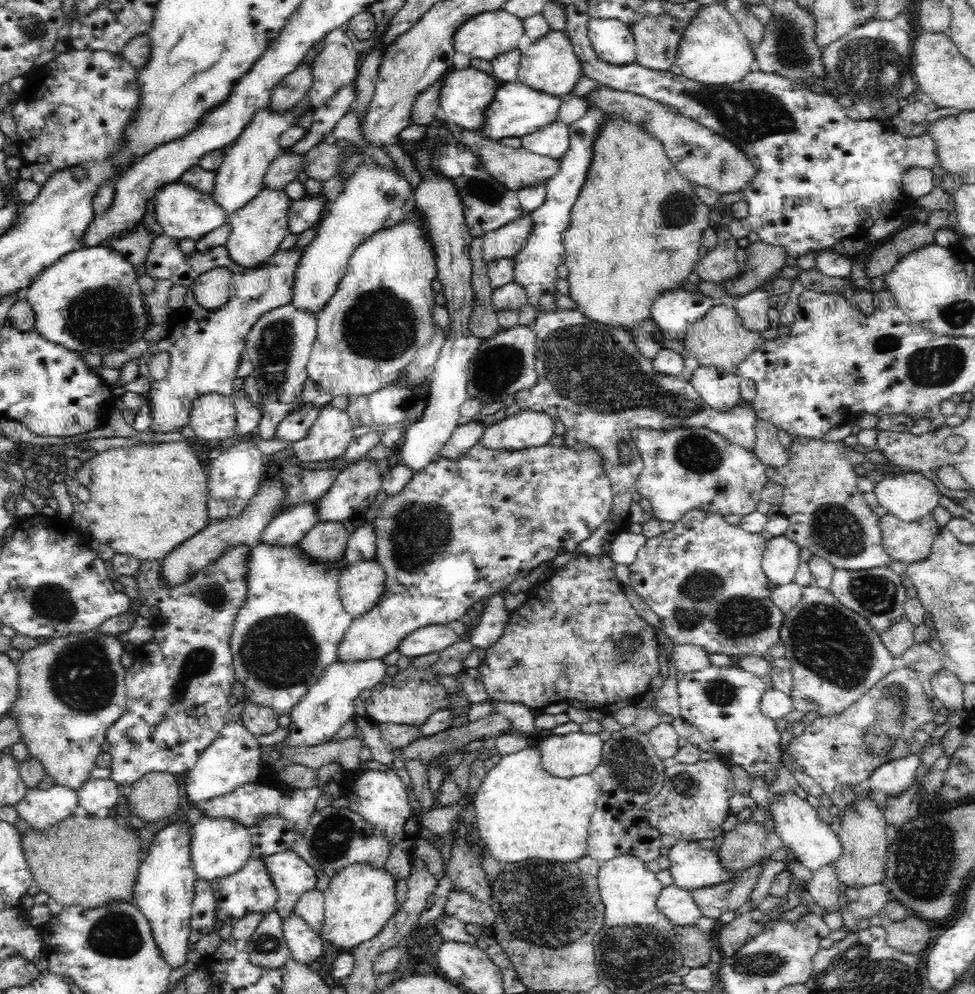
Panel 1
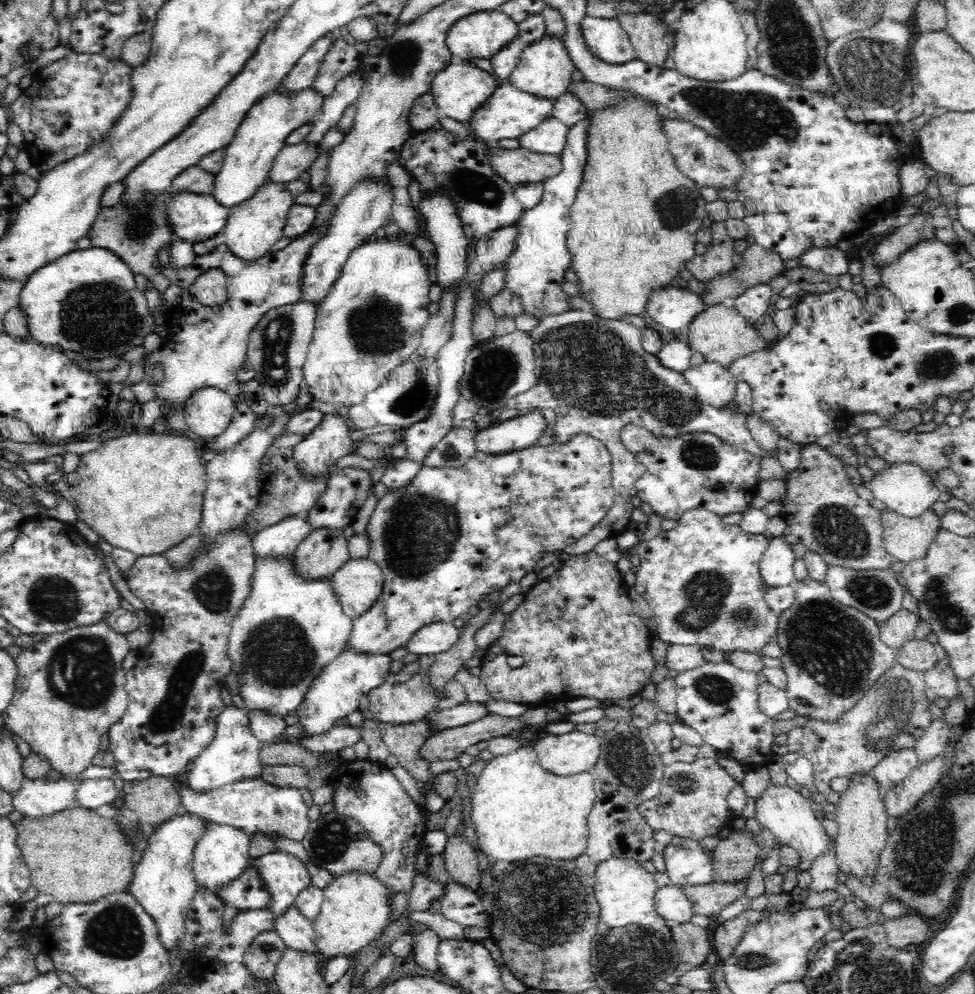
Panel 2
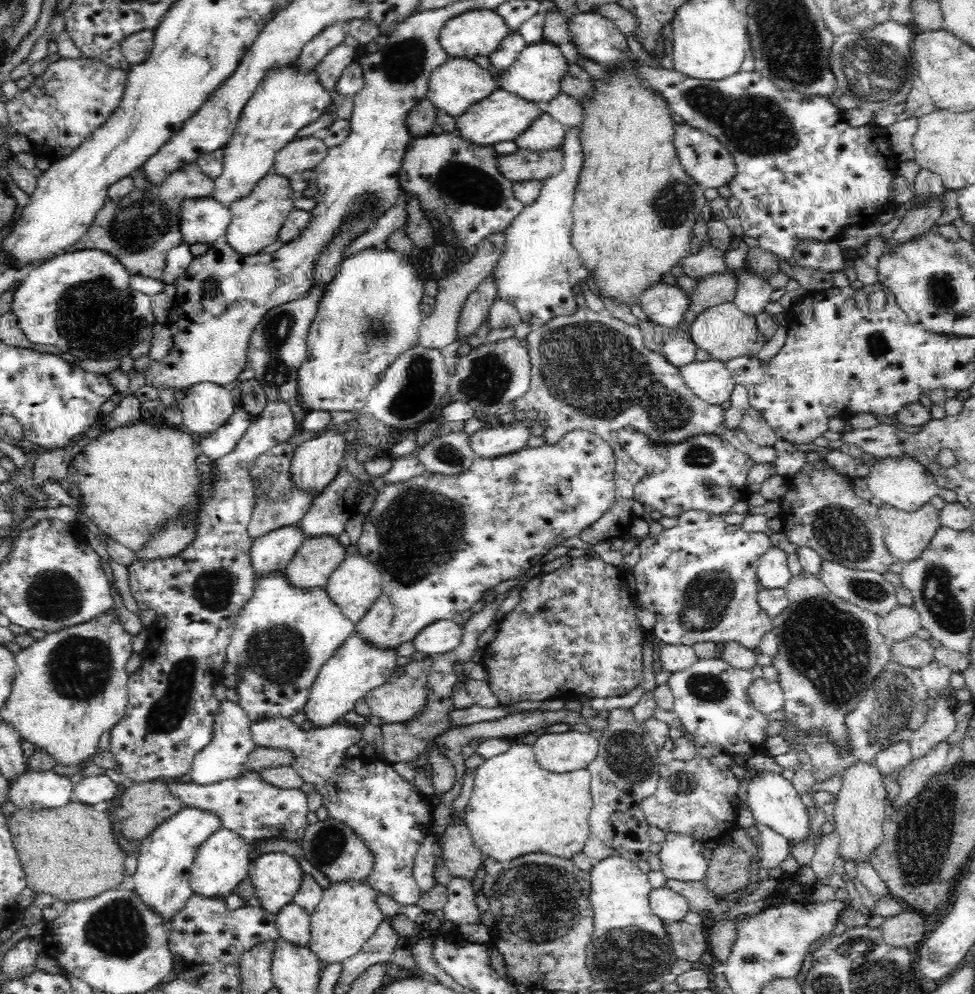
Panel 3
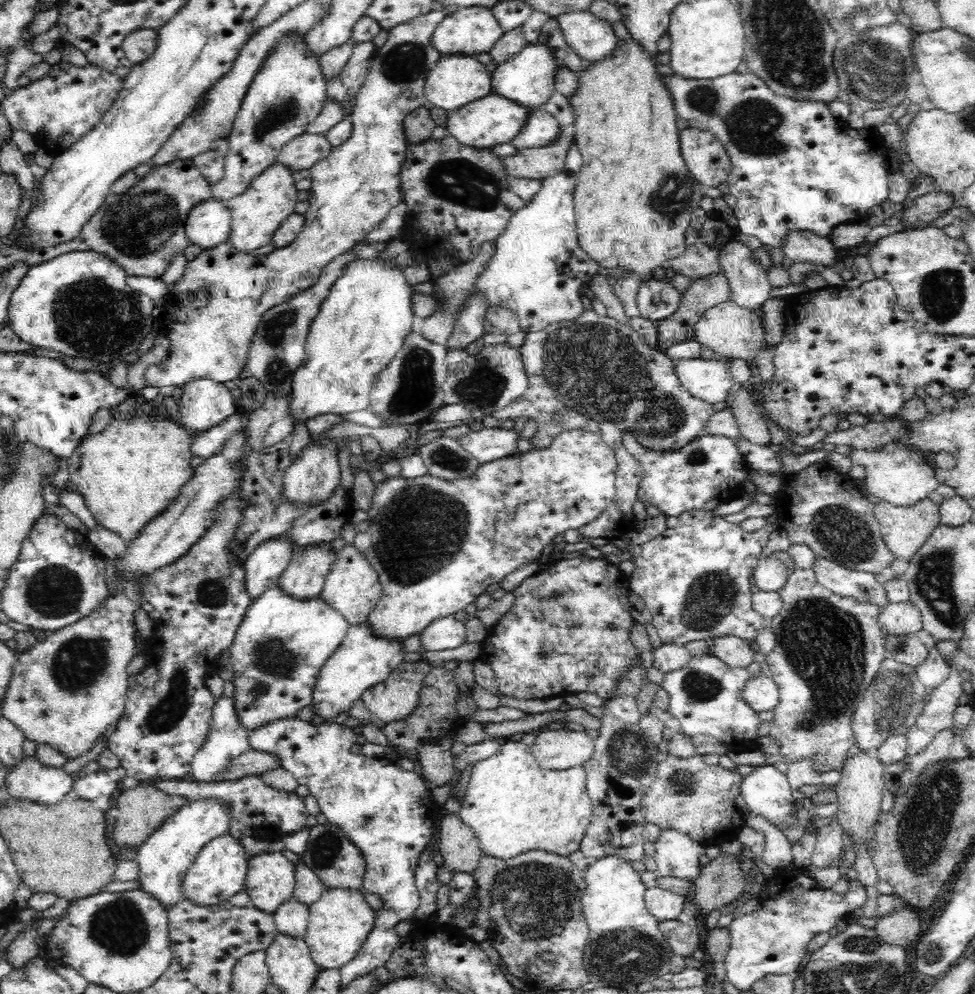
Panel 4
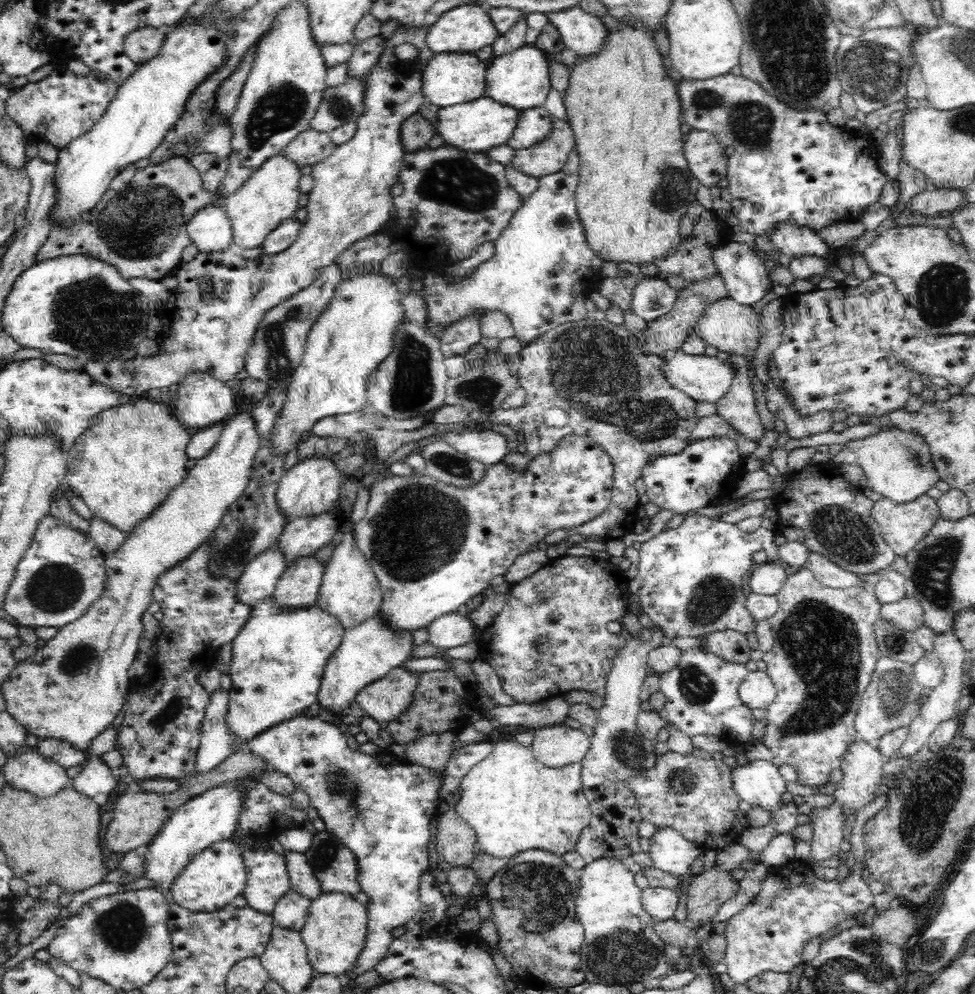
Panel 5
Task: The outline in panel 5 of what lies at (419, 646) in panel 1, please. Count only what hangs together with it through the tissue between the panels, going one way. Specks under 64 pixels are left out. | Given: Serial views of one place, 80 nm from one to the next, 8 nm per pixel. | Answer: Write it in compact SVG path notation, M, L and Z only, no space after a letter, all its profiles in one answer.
M456 612L444 614L433 620L428 626L427 641L436 648L456 648L474 641L472 633L476 626L469 615L462 615Z

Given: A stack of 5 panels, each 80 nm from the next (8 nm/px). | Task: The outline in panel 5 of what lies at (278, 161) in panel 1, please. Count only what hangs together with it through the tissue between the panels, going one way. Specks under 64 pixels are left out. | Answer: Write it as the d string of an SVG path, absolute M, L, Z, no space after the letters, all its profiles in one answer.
M310 128L298 133L294 140L283 148L283 155L298 166L310 166L328 158L336 147L330 133Z

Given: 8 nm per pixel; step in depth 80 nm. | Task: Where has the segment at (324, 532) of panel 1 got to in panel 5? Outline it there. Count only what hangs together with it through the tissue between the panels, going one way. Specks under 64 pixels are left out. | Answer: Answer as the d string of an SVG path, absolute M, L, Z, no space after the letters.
M314 555L300 557L287 566L272 599L280 607L295 609L316 604L325 565Z

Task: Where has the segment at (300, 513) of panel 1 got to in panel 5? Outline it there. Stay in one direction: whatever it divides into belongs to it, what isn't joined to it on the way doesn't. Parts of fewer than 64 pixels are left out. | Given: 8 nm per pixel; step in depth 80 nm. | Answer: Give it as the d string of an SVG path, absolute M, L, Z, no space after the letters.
M268 547L257 554L236 582L236 597L249 607L272 595L288 563L278 547Z

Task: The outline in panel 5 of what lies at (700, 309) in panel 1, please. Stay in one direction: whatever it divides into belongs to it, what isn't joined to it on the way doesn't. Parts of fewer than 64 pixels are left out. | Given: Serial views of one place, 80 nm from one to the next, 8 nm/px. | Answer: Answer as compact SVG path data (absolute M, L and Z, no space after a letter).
M660 276L638 280L632 294L632 311L645 321L651 321L672 310L678 298L678 291L668 285Z

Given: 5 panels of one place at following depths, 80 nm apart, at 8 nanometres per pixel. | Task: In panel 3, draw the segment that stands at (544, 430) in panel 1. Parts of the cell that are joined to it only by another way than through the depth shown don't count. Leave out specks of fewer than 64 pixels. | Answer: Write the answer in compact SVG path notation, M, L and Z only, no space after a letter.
M519 416L512 424L478 430L469 436L469 442L474 449L475 459L480 460L514 454L527 446L530 437L530 426Z

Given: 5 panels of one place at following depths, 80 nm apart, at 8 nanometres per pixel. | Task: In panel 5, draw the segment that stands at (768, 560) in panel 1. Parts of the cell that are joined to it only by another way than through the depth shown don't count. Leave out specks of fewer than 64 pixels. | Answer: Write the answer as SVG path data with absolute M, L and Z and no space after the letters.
M765 562L755 564L747 579L749 593L774 596L783 587L786 580L786 570L782 562Z

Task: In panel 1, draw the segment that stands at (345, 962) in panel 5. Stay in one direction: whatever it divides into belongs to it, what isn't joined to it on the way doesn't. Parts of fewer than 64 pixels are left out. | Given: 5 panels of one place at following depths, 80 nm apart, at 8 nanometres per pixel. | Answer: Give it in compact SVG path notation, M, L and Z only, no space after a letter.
M356 863L345 866L337 873L331 873L331 883L323 891L325 897L325 920L322 925L320 938L324 938L332 945L331 950L339 948L350 949L353 951L360 944L367 942L377 936L388 920L398 911L399 904L396 900L395 879L383 867L374 867L370 863Z

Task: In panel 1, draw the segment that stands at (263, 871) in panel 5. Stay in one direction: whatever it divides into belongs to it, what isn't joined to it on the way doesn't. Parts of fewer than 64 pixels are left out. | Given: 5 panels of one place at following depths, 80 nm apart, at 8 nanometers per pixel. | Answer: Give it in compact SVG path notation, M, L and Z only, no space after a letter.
M292 850L272 854L264 861L271 881L279 893L279 902L276 902L273 909L284 920L292 916L295 903L302 894L316 889L316 872Z

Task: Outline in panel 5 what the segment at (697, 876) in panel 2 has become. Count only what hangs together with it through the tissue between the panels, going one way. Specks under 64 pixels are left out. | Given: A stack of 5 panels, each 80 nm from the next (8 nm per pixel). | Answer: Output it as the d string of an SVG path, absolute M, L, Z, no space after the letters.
M658 828L649 840L649 855L654 867L668 874L690 875L690 866L703 854L702 849L673 828Z

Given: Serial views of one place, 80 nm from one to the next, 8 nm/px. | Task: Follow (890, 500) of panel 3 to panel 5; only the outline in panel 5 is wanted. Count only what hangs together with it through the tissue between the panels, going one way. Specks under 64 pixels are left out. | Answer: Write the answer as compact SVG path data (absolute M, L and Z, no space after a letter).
M883 429L879 434L854 440L842 446L841 452L832 459L837 464L858 465L864 470L867 486L874 492L882 494L894 502L912 502L920 494L936 486L940 480L929 446L916 433L908 433L902 429Z

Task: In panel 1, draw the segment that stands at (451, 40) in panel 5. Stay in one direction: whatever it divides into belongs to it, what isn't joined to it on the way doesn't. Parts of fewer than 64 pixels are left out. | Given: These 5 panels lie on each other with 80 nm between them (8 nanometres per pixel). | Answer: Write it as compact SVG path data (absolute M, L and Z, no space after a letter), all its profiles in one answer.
M503 8L494 12L483 12L470 18L454 32L454 49L464 56L472 59L494 61L500 54L518 49L520 38L524 36L523 20L510 14Z

